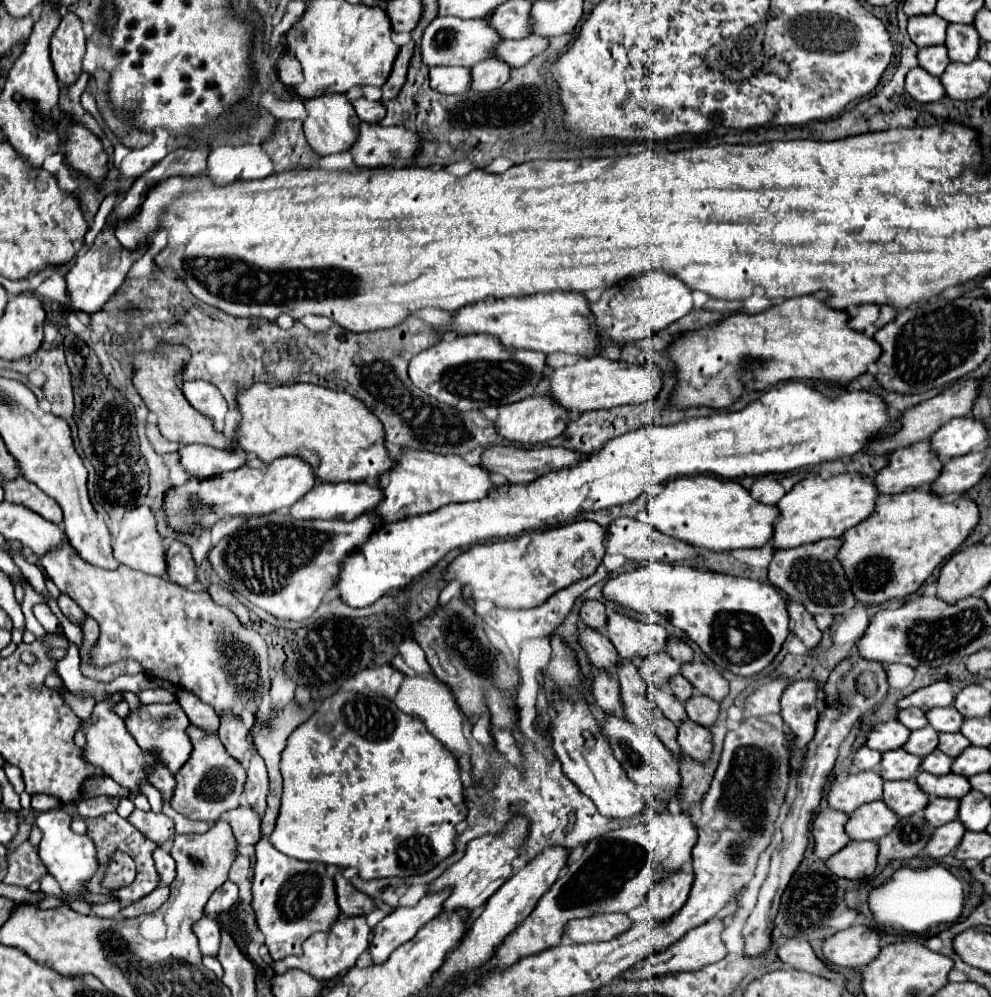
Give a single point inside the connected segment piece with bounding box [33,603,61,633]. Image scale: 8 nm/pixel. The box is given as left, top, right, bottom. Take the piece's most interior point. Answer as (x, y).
(41, 610)

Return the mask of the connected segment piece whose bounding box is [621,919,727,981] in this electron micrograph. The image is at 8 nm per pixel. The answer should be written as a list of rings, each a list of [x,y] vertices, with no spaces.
[[[713,919],[713,921],[707,921],[705,925],[697,927],[697,929],[691,929],[689,933],[685,933],[685,937],[681,937],[677,943],[669,945],[665,951],[659,951],[659,953],[653,953],[645,959],[645,965],[641,969],[635,969],[635,971],[625,971],[621,977],[627,979],[627,981],[643,981],[643,979],[649,979],[649,977],[661,977],[661,975],[675,975],[675,973],[687,973],[687,971],[697,971],[709,963],[715,963],[719,959],[725,957],[727,949],[721,941],[721,933],[725,929],[725,923],[721,919]]]

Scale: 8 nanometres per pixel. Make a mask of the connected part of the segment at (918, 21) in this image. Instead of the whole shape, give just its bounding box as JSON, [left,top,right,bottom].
[909,13,947,47]

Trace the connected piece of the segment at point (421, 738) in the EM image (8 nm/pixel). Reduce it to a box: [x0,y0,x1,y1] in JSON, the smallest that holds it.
[271,691,467,879]

